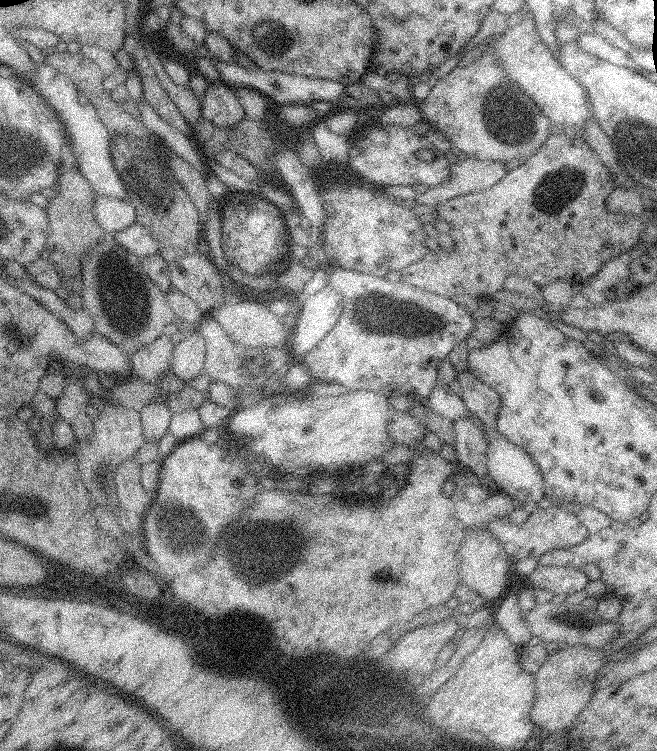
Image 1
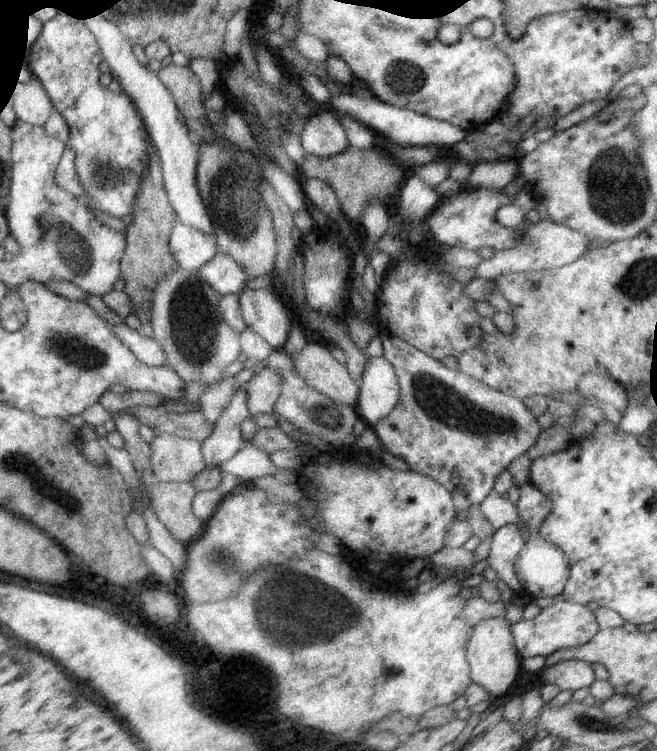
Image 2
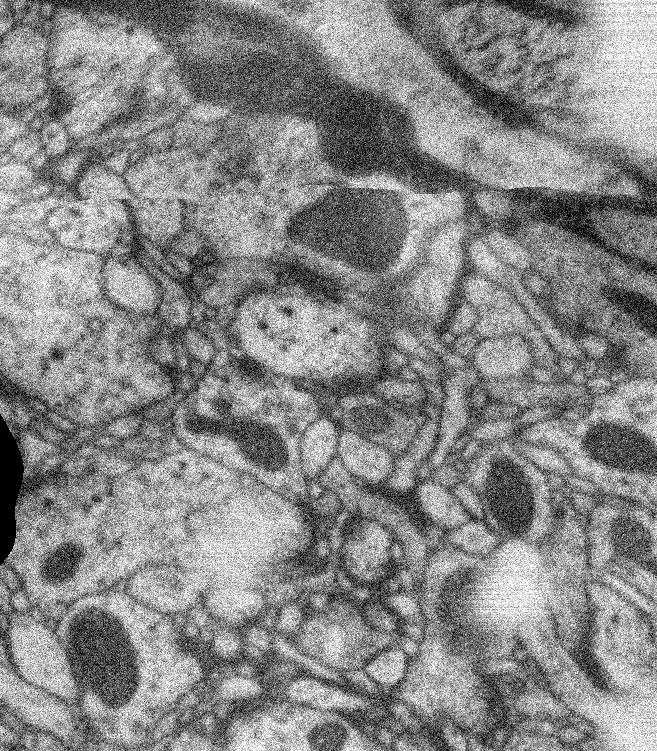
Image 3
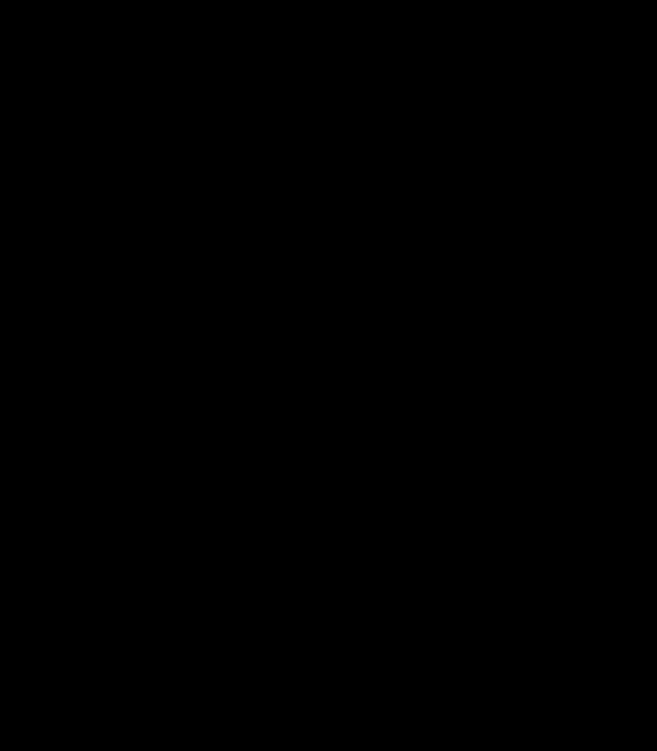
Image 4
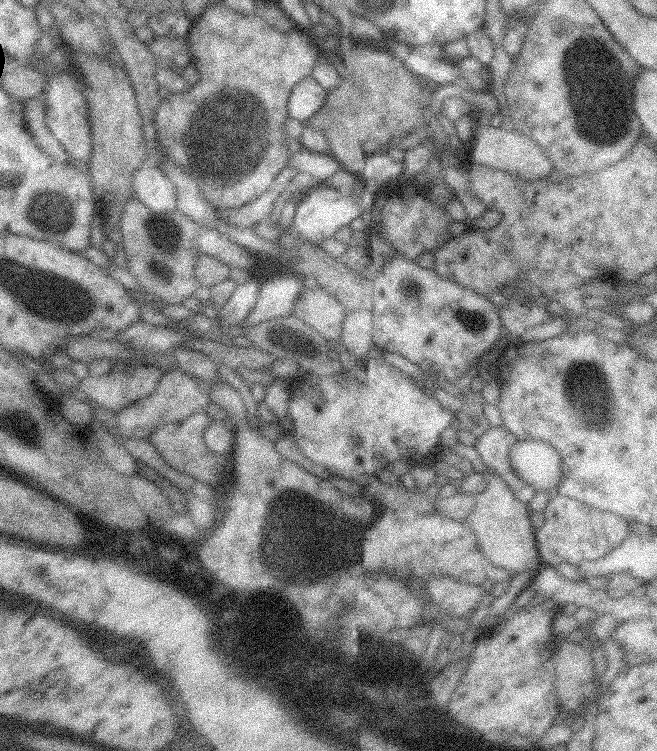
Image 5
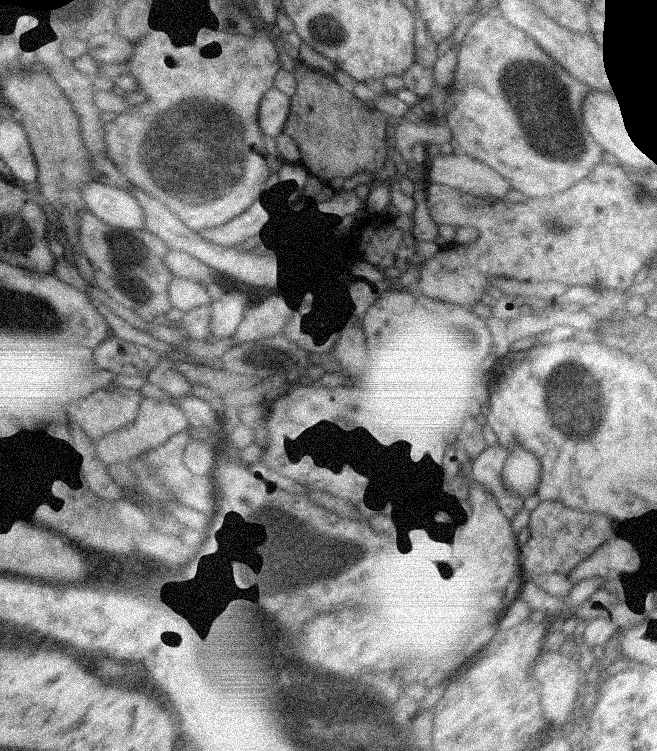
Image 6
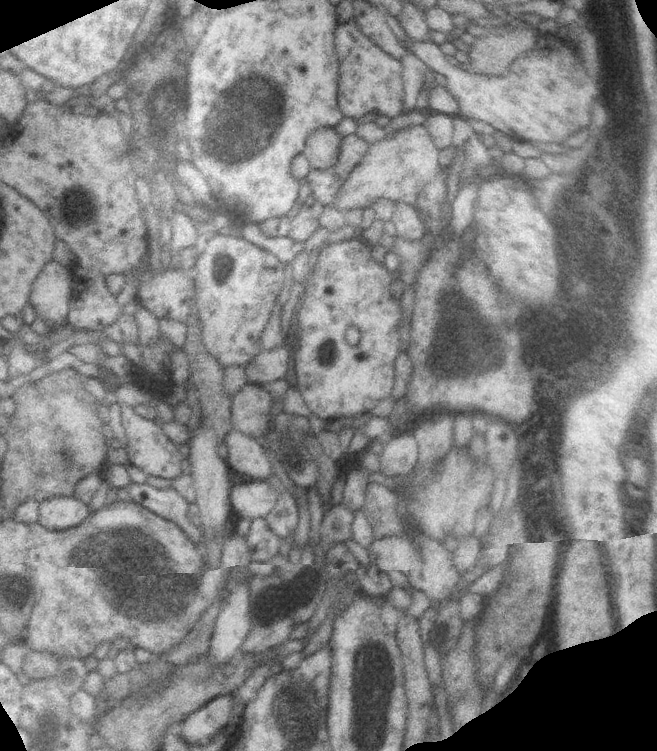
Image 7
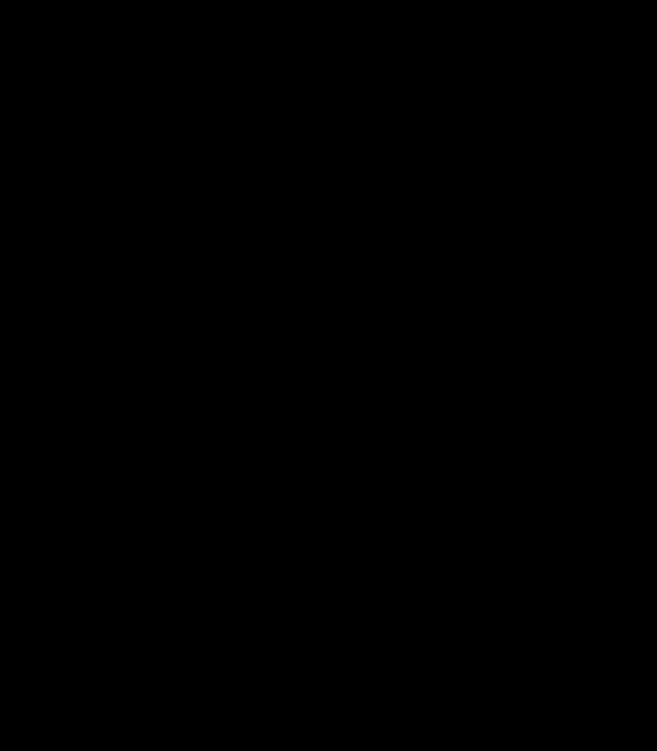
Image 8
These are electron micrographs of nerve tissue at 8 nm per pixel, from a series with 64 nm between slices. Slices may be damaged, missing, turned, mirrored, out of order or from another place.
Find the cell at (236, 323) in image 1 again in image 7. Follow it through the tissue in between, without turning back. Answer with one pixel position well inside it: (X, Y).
(250, 406)

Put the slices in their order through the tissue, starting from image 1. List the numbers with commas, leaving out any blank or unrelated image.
1, 2, 3, 5, 6, 7

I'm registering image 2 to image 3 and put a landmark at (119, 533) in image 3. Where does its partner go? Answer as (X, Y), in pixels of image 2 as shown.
(582, 305)

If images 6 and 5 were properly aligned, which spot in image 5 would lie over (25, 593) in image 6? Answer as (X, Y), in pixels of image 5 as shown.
(21, 559)

